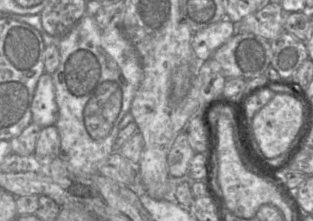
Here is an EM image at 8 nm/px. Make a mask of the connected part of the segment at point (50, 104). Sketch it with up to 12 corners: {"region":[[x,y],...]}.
{"region":[[44,72],[31,103],[32,123],[58,120],[52,74]]}

